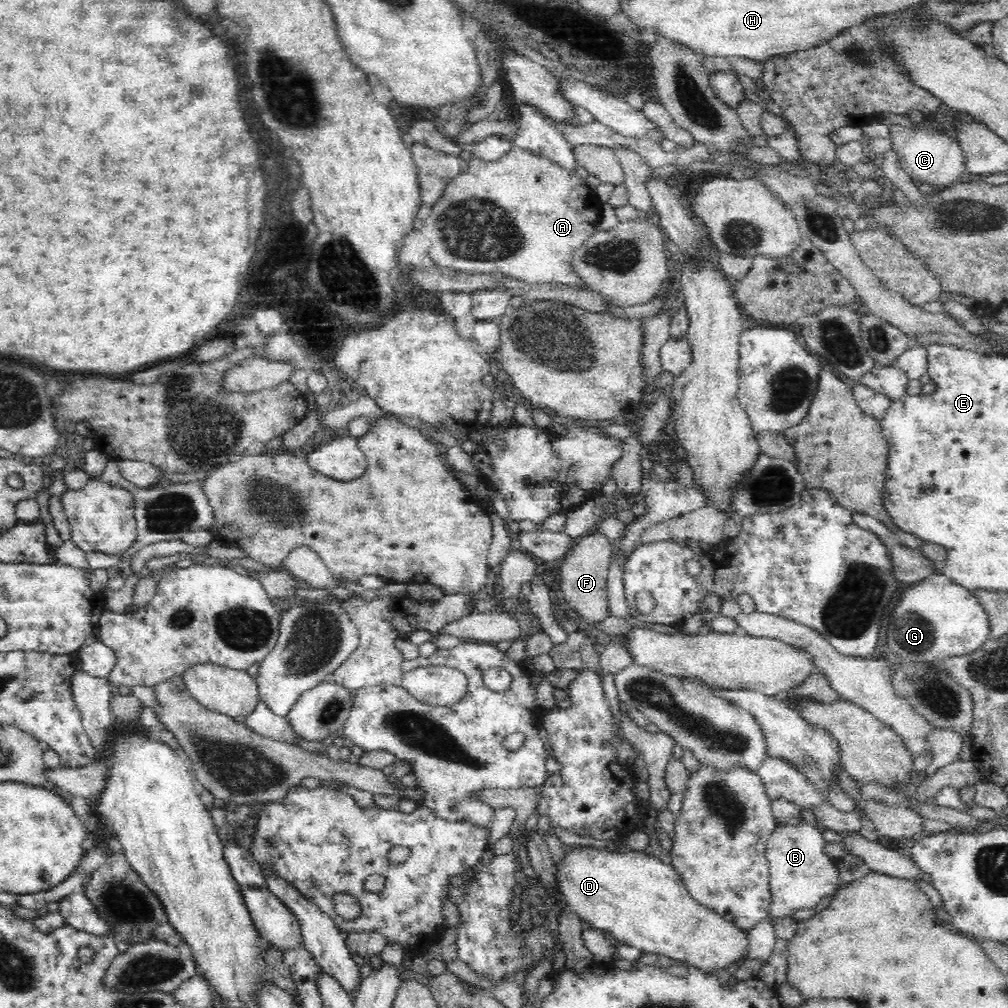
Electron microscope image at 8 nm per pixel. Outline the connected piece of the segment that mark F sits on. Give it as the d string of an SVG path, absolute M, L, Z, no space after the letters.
M593 530L579 538L572 552L568 552L564 557L560 579L564 599L568 608L578 613L583 619L582 622L590 626L604 623L611 616L607 596L607 578L614 554L614 548L606 536Z

